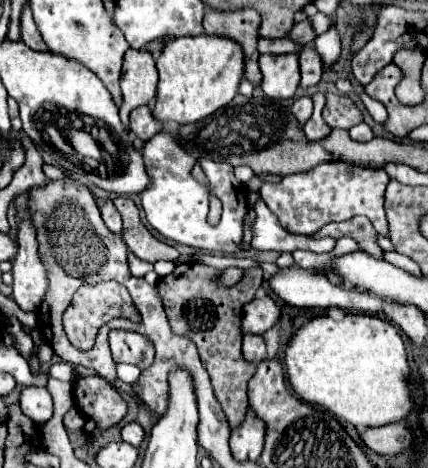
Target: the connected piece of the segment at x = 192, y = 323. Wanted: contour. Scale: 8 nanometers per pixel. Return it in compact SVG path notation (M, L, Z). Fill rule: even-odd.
M180 263L176 265L176 271L162 277L156 285L172 331L176 331L182 337L190 337L190 341L198 345L202 365L214 381L214 393L224 409L230 429L236 429L244 421L248 407L246 387L256 371L256 365L244 361L240 351L240 317L242 307L254 299L256 289L262 283L262 269L246 271L248 273L236 287L224 289L212 281L212 267L206 267L202 263Z

